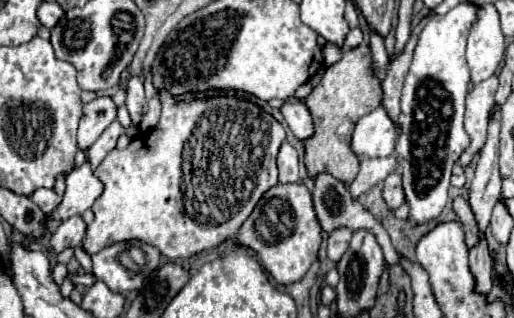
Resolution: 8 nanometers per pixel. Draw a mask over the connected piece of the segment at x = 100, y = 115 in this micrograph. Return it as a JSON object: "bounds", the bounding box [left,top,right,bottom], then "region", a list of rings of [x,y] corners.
{"bounds":[78,96,116,150],"region":[[[98,96],[96,100],[84,104],[84,116],[78,126],[78,148],[88,150],[98,136],[116,120],[116,104],[110,96]]]}

